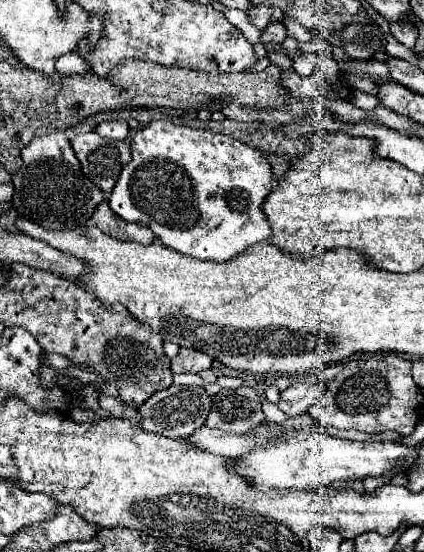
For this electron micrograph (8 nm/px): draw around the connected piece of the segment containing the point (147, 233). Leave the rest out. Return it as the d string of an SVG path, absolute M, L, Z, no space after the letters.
M100 203L94 211L94 215L88 219L86 223L88 227L98 227L100 231L104 231L110 237L122 239L122 241L138 241L142 245L150 245L154 241L154 233L144 227L142 223L128 223L124 219L120 219L110 207L108 203Z

